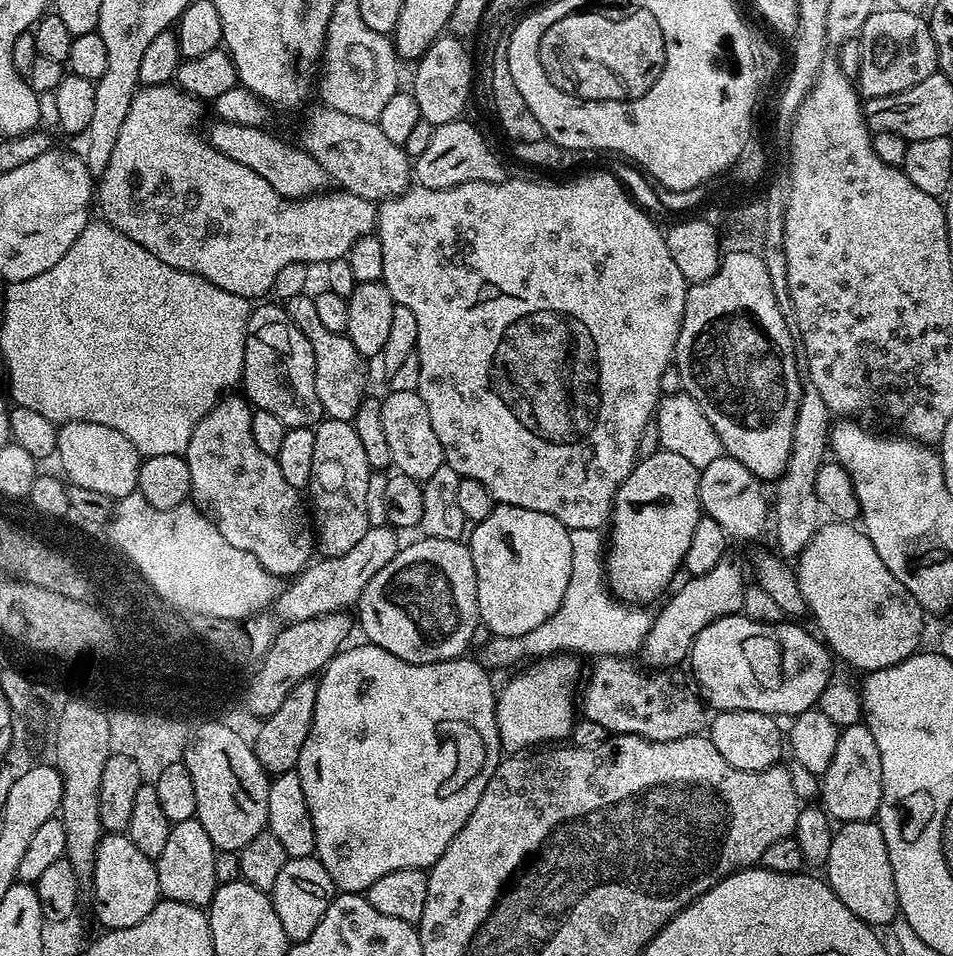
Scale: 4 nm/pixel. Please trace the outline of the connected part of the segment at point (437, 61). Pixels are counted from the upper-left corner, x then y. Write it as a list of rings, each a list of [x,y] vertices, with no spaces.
[[[452,34],[440,36],[430,46],[430,50],[426,50],[426,54],[421,56],[415,65],[416,73],[412,76],[412,85],[410,91],[413,98],[418,102],[418,110],[420,118],[426,122],[430,122],[434,126],[437,124],[445,124],[451,120],[461,119],[465,115],[464,107],[468,104],[468,99],[472,96],[472,84],[474,88],[474,56],[464,49],[465,41],[457,38]]]

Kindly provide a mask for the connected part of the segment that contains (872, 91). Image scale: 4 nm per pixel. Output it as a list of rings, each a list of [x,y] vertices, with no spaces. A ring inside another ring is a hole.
[[[891,6],[881,7],[866,18],[859,34],[860,61],[854,83],[861,95],[893,96],[910,86],[918,86],[922,78],[937,71],[936,47],[927,19],[919,12],[907,12]],[[881,11],[881,12],[880,12]]]

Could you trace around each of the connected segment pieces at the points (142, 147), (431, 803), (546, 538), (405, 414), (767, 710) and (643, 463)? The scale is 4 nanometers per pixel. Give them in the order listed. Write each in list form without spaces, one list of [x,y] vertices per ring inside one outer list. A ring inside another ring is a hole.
[[[172,82],[149,84],[137,91],[136,97],[130,102],[130,112],[126,114],[126,120],[122,122],[122,128],[118,130],[114,151],[110,153],[110,162],[104,173],[98,177],[98,212],[108,219],[105,220],[107,227],[116,228],[122,234],[126,234],[126,238],[130,238],[134,242],[138,242],[138,246],[150,250],[150,254],[154,254],[154,258],[166,262],[166,266],[174,266],[183,272],[198,274],[209,280],[214,286],[226,290],[230,294],[238,294],[249,302],[267,297],[274,286],[274,278],[278,278],[278,273],[284,267],[291,264],[327,266],[333,262],[339,262],[338,260],[343,261],[347,257],[348,251],[354,246],[354,242],[358,242],[358,238],[370,236],[376,232],[378,208],[373,201],[343,190],[335,190],[336,192],[325,190],[314,196],[305,196],[303,200],[288,200],[287,197],[278,194],[278,190],[274,190],[274,186],[270,186],[270,182],[266,182],[266,178],[254,174],[254,170],[242,166],[242,162],[234,162],[234,158],[228,158],[226,154],[214,150],[214,146],[210,146],[201,133],[200,136],[196,133],[196,127],[200,124],[200,107],[202,107],[200,100],[190,95],[189,92],[184,92],[176,87]]]
[[[360,642],[360,645],[358,645],[357,648],[351,648],[351,646],[348,646],[337,652],[335,658],[332,659],[328,665],[326,665],[323,672],[319,673],[318,698],[314,702],[312,729],[306,738],[306,742],[302,746],[302,754],[298,758],[294,771],[296,771],[302,778],[302,790],[306,794],[306,806],[310,810],[310,818],[314,822],[314,834],[316,835],[315,855],[322,862],[322,866],[326,866],[326,870],[330,874],[330,878],[336,884],[337,889],[339,889],[341,893],[367,893],[368,887],[370,887],[374,882],[378,882],[378,878],[382,878],[394,870],[406,870],[407,868],[423,868],[427,870],[431,868],[433,862],[446,850],[446,846],[450,846],[450,842],[454,838],[454,834],[458,834],[458,830],[462,830],[462,826],[466,826],[466,822],[470,818],[470,814],[474,814],[474,806],[478,806],[478,798],[482,798],[482,790],[486,790],[486,782],[490,782],[490,778],[494,774],[494,770],[500,765],[500,761],[502,759],[502,745],[500,742],[500,735],[498,734],[498,722],[496,721],[497,689],[495,687],[492,689],[492,680],[488,677],[491,676],[489,669],[485,668],[479,659],[468,659],[469,658],[457,658],[455,660],[434,662],[433,664],[411,664],[402,658],[394,658],[394,654],[390,654],[378,646],[374,646],[373,644],[369,644],[367,642]]]
[[[497,504],[490,518],[475,525],[471,534],[472,540],[469,539],[467,545],[474,562],[480,624],[488,627],[492,636],[521,636],[538,630],[538,626],[562,606],[562,594],[566,594],[566,586],[570,586],[570,529],[550,514]]]
[[[389,391],[387,395],[380,401],[382,429],[390,446],[390,458],[395,471],[401,476],[425,482],[439,467],[445,465],[442,442],[438,442],[438,434],[434,434],[434,426],[430,426],[426,402],[422,402],[419,391]]]
[[[743,614],[710,622],[694,638],[690,653],[690,676],[706,697],[707,707],[716,712],[754,710],[777,718],[794,718],[815,708],[822,690],[833,679],[834,657],[811,631],[796,624],[753,620]]]
[[[663,450],[641,459],[612,500],[612,537],[609,535],[606,540],[606,579],[612,595],[637,606],[647,605],[647,600],[656,600],[660,595],[663,597],[676,571],[681,571],[694,526],[698,526],[701,515],[699,468],[690,466],[679,454]]]

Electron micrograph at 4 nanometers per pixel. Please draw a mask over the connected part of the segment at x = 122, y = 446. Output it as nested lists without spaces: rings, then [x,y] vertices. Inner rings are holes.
[[[68,420],[56,429],[56,455],[64,467],[63,475],[71,483],[86,486],[86,490],[98,490],[98,494],[121,500],[137,491],[140,483],[141,454],[117,430],[109,426],[98,426],[98,422],[74,422]]]

